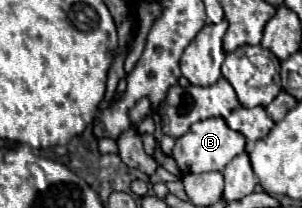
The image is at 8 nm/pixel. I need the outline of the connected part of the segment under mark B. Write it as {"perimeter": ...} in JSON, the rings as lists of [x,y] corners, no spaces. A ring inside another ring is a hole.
{"perimeter":[[[210,117],[210,119],[194,123],[188,129],[188,133],[184,133],[182,137],[176,139],[176,145],[172,149],[172,159],[176,161],[182,175],[204,173],[204,171],[222,171],[226,167],[226,163],[230,163],[236,155],[240,155],[244,151],[244,145],[246,145],[246,139],[240,133],[232,131],[222,117]]]}

